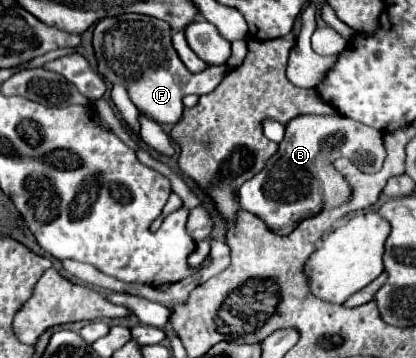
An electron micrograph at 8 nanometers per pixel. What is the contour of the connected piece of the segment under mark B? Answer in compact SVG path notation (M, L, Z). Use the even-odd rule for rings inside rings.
M321 114L321 116L301 116L287 122L287 132L277 148L277 154L269 160L275 162L273 168L261 170L253 180L247 180L239 190L239 206L267 222L267 226L277 234L289 234L295 226L323 210L325 206L339 206L349 198L349 186L339 174L339 188L335 188L335 168L333 160L349 158L363 172L378 172L385 160L383 132L363 126L341 114ZM311 182L319 184L321 200L319 206L307 206L305 194L311 192Z

